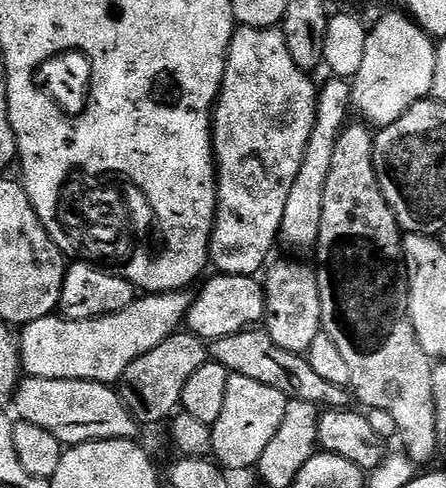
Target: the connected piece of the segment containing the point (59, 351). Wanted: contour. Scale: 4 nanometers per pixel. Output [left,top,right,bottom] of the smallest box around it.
[17,290,192,384]

